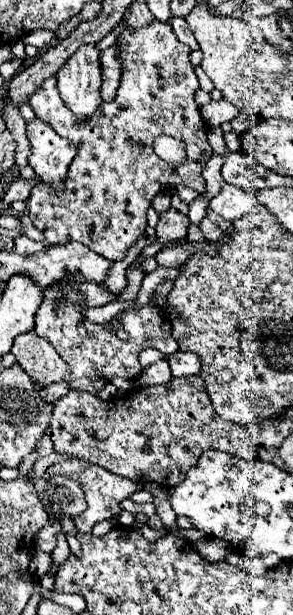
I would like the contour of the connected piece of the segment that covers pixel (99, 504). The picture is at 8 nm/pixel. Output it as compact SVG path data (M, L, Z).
M67 459L67 461L59 461L55 465L51 465L47 469L47 473L65 473L65 475L71 475L73 479L77 479L83 489L85 489L85 499L87 499L87 511L83 511L83 515L75 517L75 525L81 533L91 533L91 529L99 523L99 521L105 521L105 519L115 519L121 511L119 507L119 501L129 497L133 491L141 489L141 483L139 481L133 481L133 479L127 479L127 477L121 477L121 475L115 475L103 467L95 467L93 463L83 463L79 459Z

